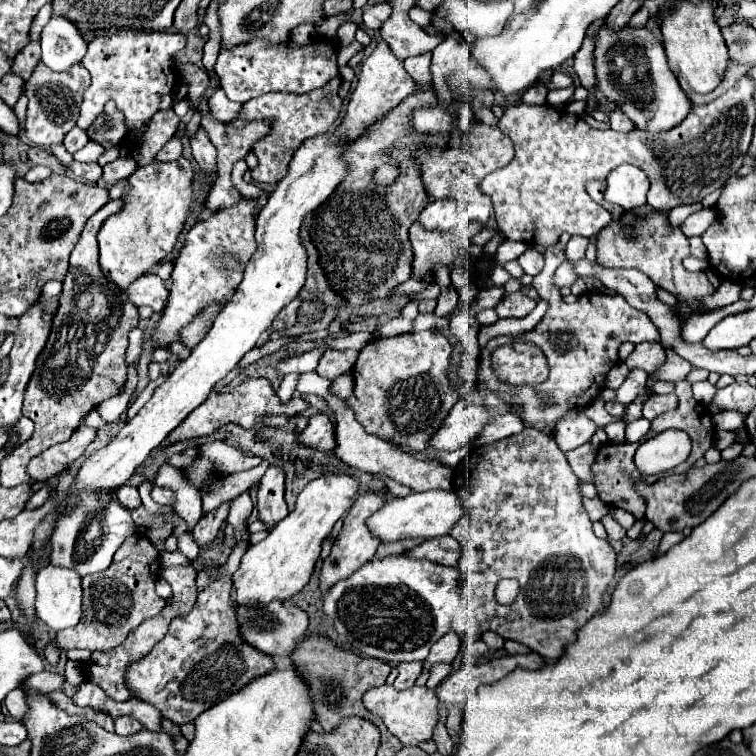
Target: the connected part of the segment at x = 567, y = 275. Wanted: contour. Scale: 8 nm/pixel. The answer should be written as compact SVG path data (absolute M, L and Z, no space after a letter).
M562 264L558 270L556 270L556 276L554 276L554 280L556 280L556 284L560 286L560 288L564 288L564 286L572 286L574 284L574 270L572 270L572 266L570 264Z

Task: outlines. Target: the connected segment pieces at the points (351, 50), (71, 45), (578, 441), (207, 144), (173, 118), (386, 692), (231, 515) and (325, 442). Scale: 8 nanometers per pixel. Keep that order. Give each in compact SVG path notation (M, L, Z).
M356 40L352 44L342 48L337 53L337 62L339 66L345 66L349 60L362 49L362 45Z
M50 18L42 30L42 62L56 72L78 64L86 54L86 42L66 18Z
M570 410L566 418L556 424L554 440L564 452L568 452L586 444L596 432L596 428L598 426L584 414L584 410Z
M200 126L196 130L196 134L190 138L190 146L192 146L192 154L194 160L200 164L200 168L204 172L212 172L216 166L216 148L214 144L208 140L206 130Z
M158 110L150 124L148 124L148 132L142 136L136 152L134 152L134 160L138 162L138 166L150 164L154 162L156 152L174 136L174 132L178 130L178 116L174 110Z
M382 684L382 686L376 686L376 688L370 688L366 694L364 694L364 706L372 712L372 714L378 714L386 728L402 742L402 746L418 746L420 742L424 740L430 740L430 734L436 726L436 716L438 716L438 710L436 710L436 704L438 704L438 698L434 698L434 690L426 688L426 686L414 686L414 688L408 688L408 690L396 690L394 686L388 686L388 684Z
M242 492L240 496L236 496L236 498L230 500L230 510L228 510L226 522L230 522L234 526L238 542L244 540L244 538L250 538L250 532L246 528L246 520L248 520L252 508L254 506L252 506L252 500L250 500L248 492Z
M316 414L308 420L308 426L304 432L298 436L298 440L306 446L332 452L336 448L336 434L334 434L334 424L326 414Z

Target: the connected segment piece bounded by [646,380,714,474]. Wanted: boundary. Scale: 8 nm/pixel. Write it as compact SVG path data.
M682 380L676 384L676 396L680 400L678 408L674 412L666 412L658 418L652 420L652 428L648 430L646 438L652 438L656 434L660 434L662 430L668 428L678 428L684 430L690 438L692 438L692 452L688 456L688 460L680 466L674 468L676 474L684 474L686 470L690 470L694 466L694 462L698 458L702 458L706 454L706 450L712 446L712 434L714 434L714 426L706 420L706 412L698 406L698 402L692 398L692 388L690 382Z

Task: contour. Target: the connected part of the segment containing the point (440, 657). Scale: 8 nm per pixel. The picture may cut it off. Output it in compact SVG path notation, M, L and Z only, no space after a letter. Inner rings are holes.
M448 632L444 638L440 638L432 646L430 654L426 656L426 662L430 662L430 664L442 664L442 662L450 664L456 658L458 650L460 650L460 636L456 632Z

